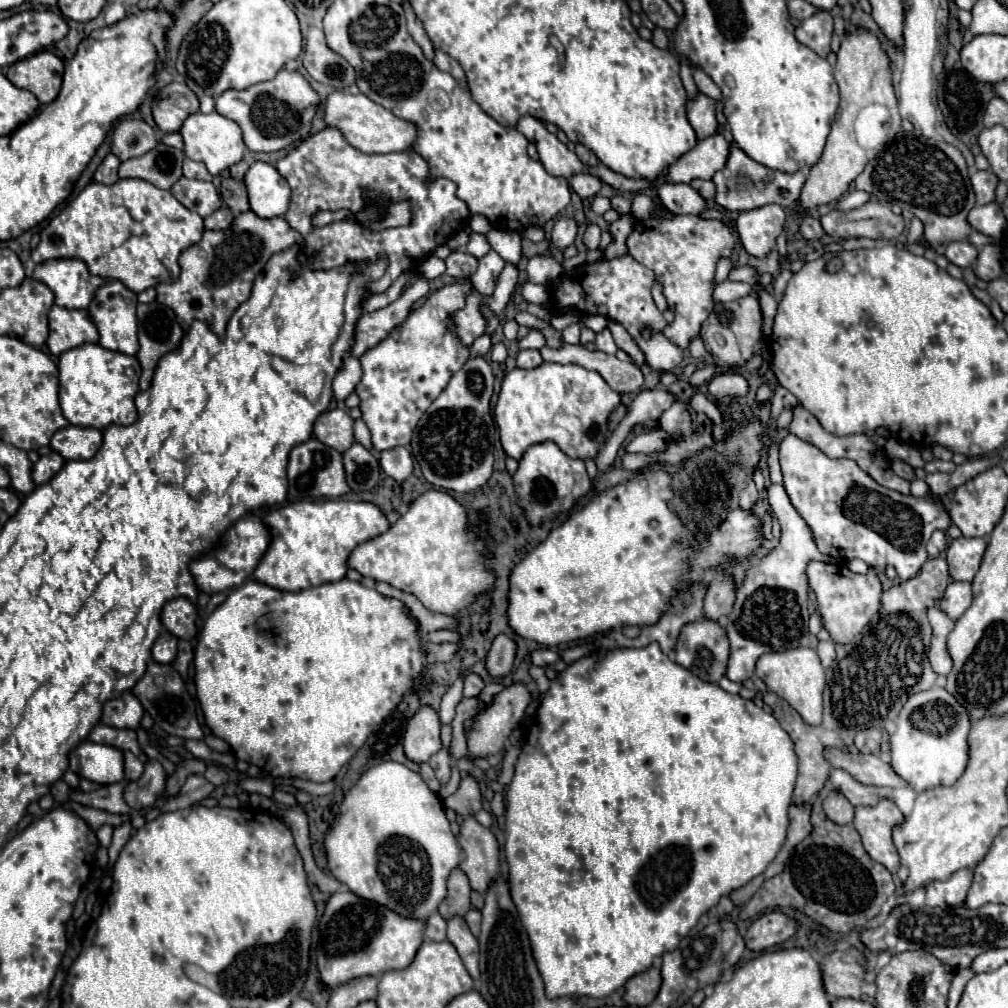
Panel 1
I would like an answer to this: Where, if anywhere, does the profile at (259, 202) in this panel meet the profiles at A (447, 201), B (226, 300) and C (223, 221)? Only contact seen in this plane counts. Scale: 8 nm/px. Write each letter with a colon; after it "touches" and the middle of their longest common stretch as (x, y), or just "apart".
A: touches (287, 184)
B: touches (264, 218)
C: apart

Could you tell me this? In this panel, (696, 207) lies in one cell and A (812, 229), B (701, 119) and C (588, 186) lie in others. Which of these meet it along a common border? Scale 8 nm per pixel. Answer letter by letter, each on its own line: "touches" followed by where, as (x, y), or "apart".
A: apart
B: apart
C: apart

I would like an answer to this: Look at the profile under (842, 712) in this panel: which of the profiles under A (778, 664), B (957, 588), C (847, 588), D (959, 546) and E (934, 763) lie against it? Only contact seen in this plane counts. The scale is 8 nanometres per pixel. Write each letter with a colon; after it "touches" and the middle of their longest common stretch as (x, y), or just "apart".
A: touches (797, 711)
B: touches (943, 592)
C: touches (864, 626)
D: touches (948, 567)
E: touches (913, 693)

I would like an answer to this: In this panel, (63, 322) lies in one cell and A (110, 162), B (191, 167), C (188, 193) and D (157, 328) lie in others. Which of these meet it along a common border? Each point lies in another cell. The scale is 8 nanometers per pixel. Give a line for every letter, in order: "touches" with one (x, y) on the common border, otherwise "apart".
A: apart
B: apart
C: apart
D: apart

